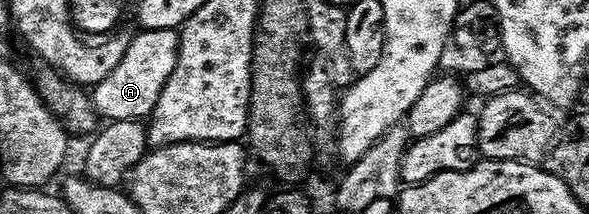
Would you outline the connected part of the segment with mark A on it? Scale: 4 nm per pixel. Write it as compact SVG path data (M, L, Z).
M155 26L150 29L138 31L132 37L131 44L118 66L100 83L94 85L91 101L98 115L108 121L136 120L148 117L152 109L156 106L161 90L164 89L165 82L169 80L173 70L176 68L176 60L179 58L180 41L180 33L174 28Z

